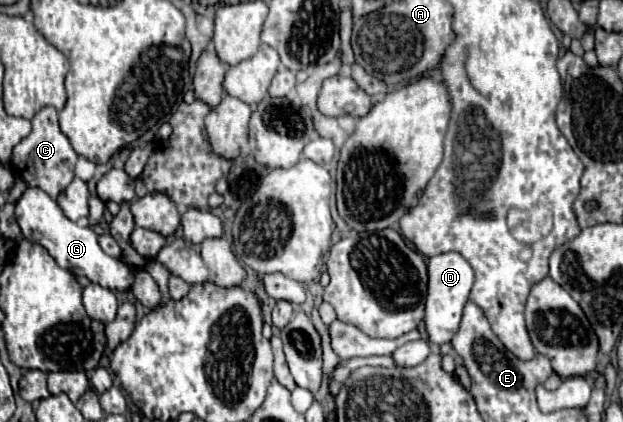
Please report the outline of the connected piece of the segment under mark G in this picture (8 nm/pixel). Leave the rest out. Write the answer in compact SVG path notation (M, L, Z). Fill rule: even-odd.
M28 188L24 192L24 196L16 202L16 218L22 228L22 236L30 242L44 246L54 256L60 268L72 272L74 276L86 276L90 282L96 282L110 290L120 290L120 292L130 290L136 270L126 262L104 254L104 250L98 244L96 232L88 226L80 228L76 222L68 220L62 214L60 206L40 188Z

